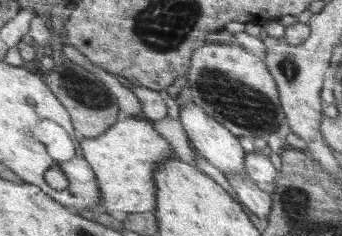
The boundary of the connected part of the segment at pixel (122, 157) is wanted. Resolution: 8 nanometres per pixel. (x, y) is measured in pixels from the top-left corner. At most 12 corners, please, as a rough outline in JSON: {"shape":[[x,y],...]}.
{"shape":[[124,116],[80,138],[99,209],[154,211],[175,156],[152,121]]}

